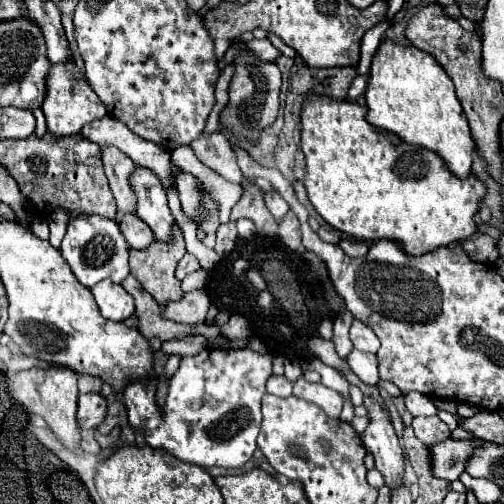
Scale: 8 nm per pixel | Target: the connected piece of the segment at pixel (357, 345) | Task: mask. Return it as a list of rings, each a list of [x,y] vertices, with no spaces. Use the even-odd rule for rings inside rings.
[[[354,321],[350,327],[350,339],[354,349],[358,351],[366,351],[366,353],[376,353],[380,347],[378,337],[372,333],[372,329],[368,329],[362,321]]]

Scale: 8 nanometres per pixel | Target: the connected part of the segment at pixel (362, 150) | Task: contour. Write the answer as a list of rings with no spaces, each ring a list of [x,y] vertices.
[[[310,95],[308,103],[302,107],[300,123],[300,149],[306,157],[304,185],[314,209],[332,227],[360,241],[374,241],[376,237],[400,241],[404,251],[410,255],[422,255],[442,245],[456,245],[476,231],[474,215],[480,199],[486,193],[482,181],[478,181],[474,175],[468,179],[458,179],[432,151],[406,145],[396,139],[396,135],[372,127],[366,121],[366,109],[362,105]]]

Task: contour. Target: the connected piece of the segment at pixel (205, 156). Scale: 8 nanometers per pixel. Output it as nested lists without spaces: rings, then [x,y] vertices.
[[[214,131],[210,135],[202,133],[198,139],[194,139],[190,143],[190,147],[196,153],[196,157],[204,165],[214,169],[218,175],[222,175],[224,179],[238,183],[238,185],[244,183],[244,175],[242,175],[240,167],[236,165],[236,157],[232,153],[232,147],[220,131]]]

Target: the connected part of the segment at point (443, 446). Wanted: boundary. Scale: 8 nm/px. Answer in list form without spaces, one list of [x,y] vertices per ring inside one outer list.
[[[446,439],[444,443],[432,445],[432,471],[436,477],[454,481],[458,479],[464,469],[468,459],[472,457],[472,451],[482,447],[482,439],[468,439],[468,441],[456,441],[456,439]]]

